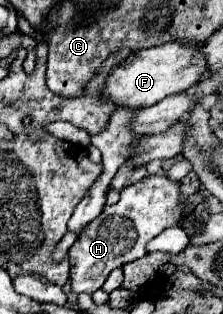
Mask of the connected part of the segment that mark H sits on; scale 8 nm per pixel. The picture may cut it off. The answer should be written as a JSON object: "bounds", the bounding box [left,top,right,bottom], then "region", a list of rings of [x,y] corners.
{"bounds":[69,175,199,295],"region":[[[147,175],[141,181],[125,187],[121,191],[121,199],[115,205],[107,205],[95,221],[91,221],[85,227],[85,233],[77,237],[77,241],[69,249],[71,257],[71,289],[75,293],[89,293],[93,295],[97,289],[101,289],[101,281],[107,279],[107,275],[133,259],[141,259],[147,253],[147,243],[157,237],[167,227],[183,227],[191,235],[197,233],[199,223],[195,223],[187,215],[187,207],[181,201],[181,183],[175,179],[169,179],[167,175]]]}

